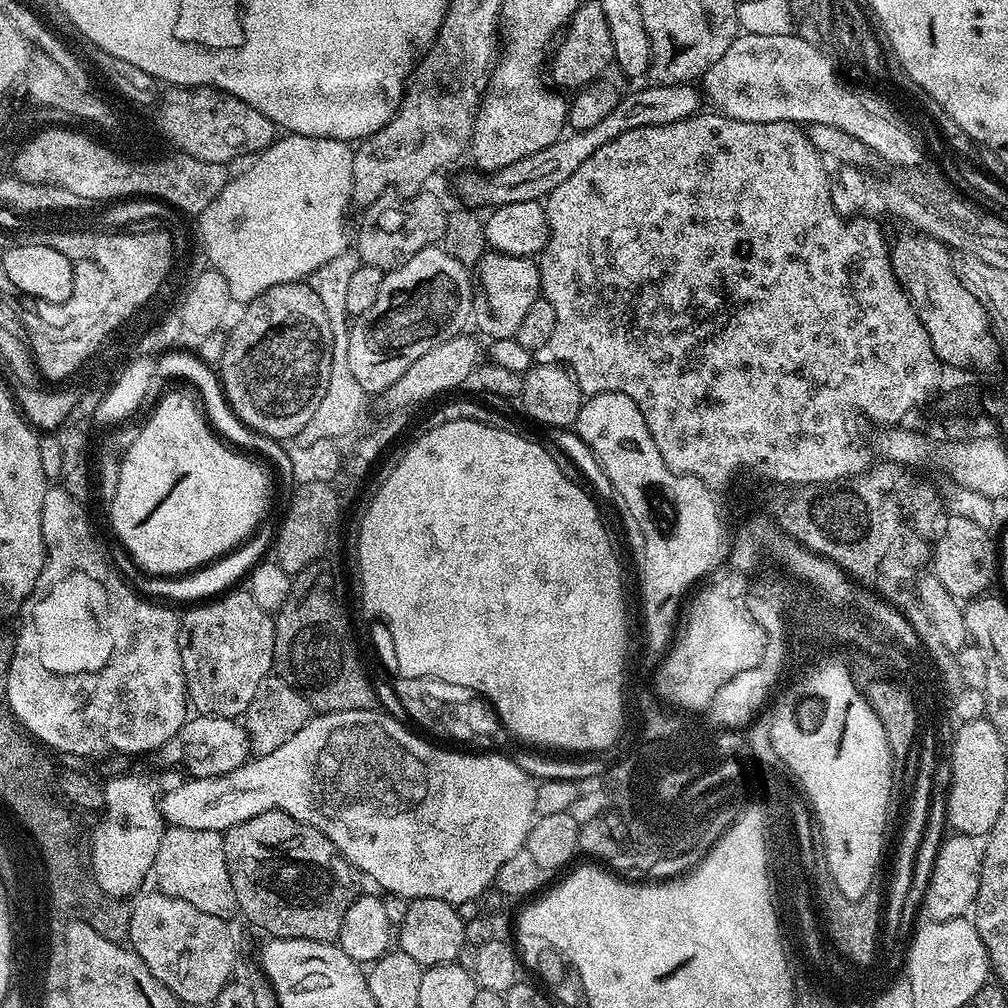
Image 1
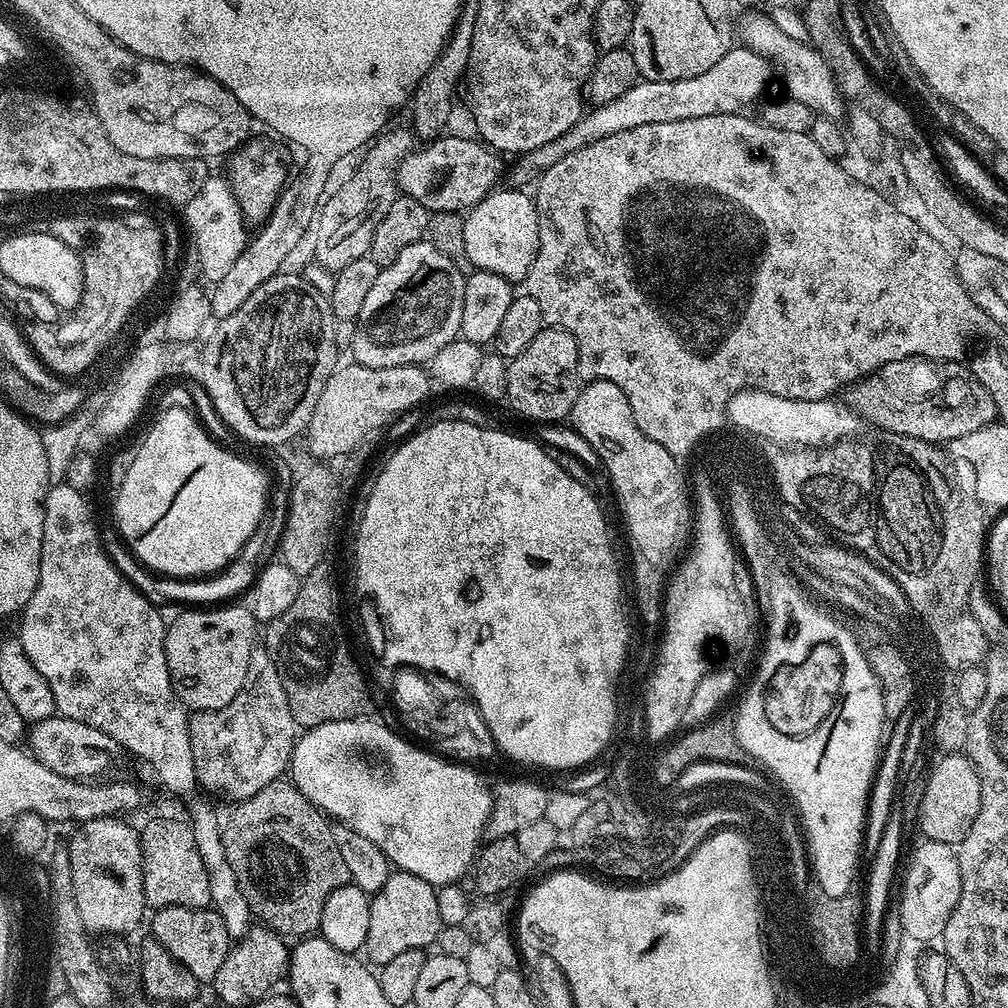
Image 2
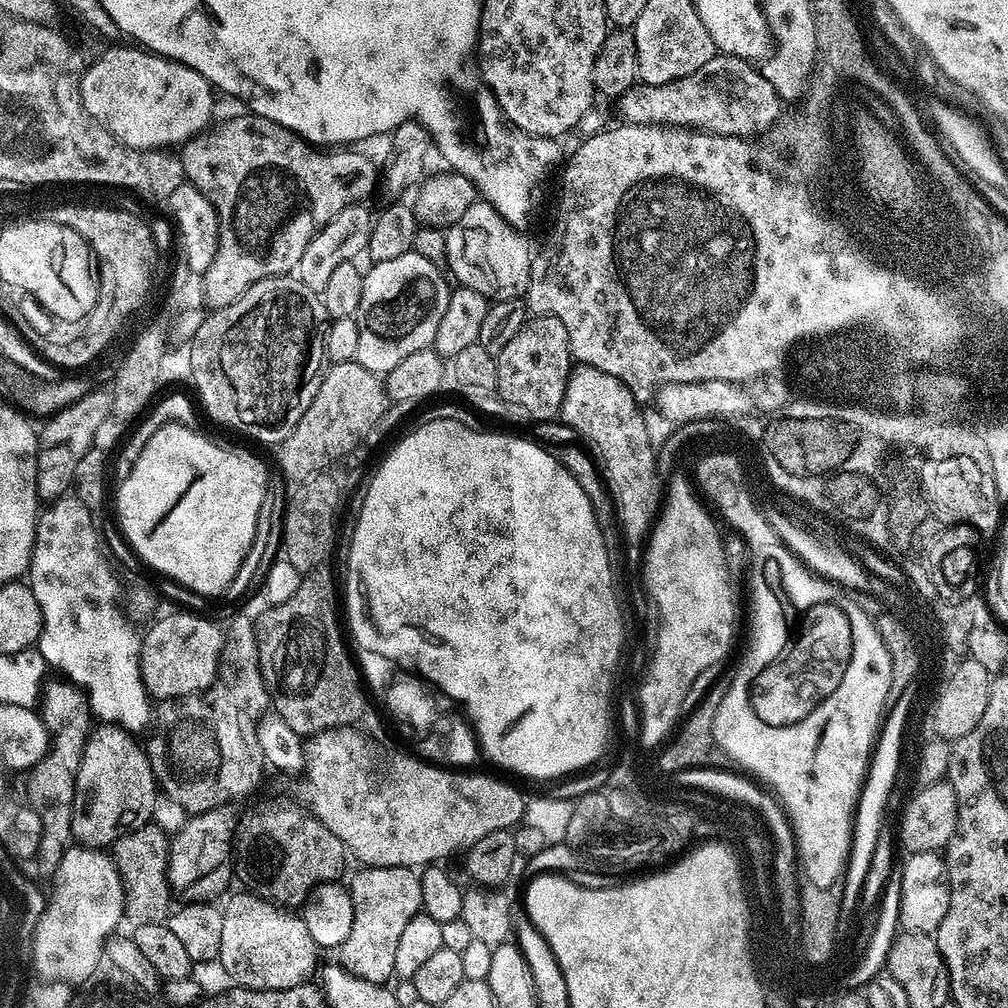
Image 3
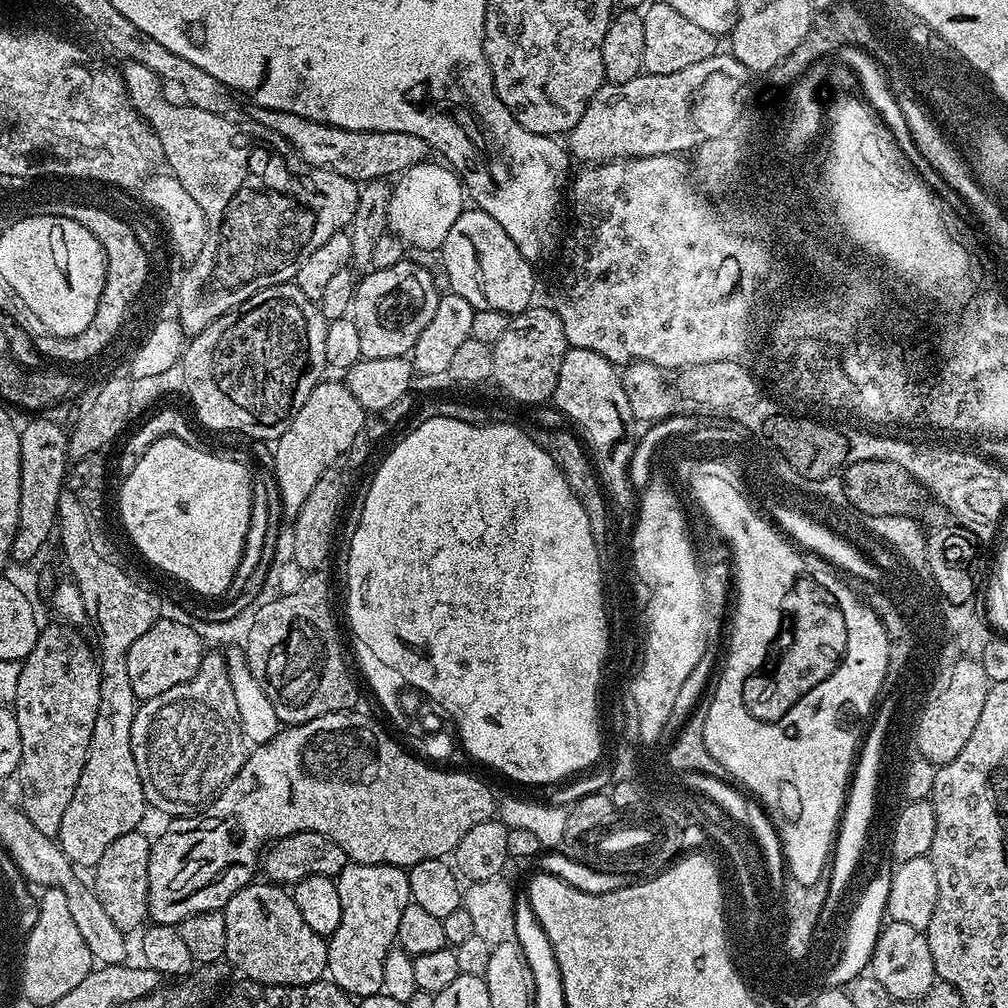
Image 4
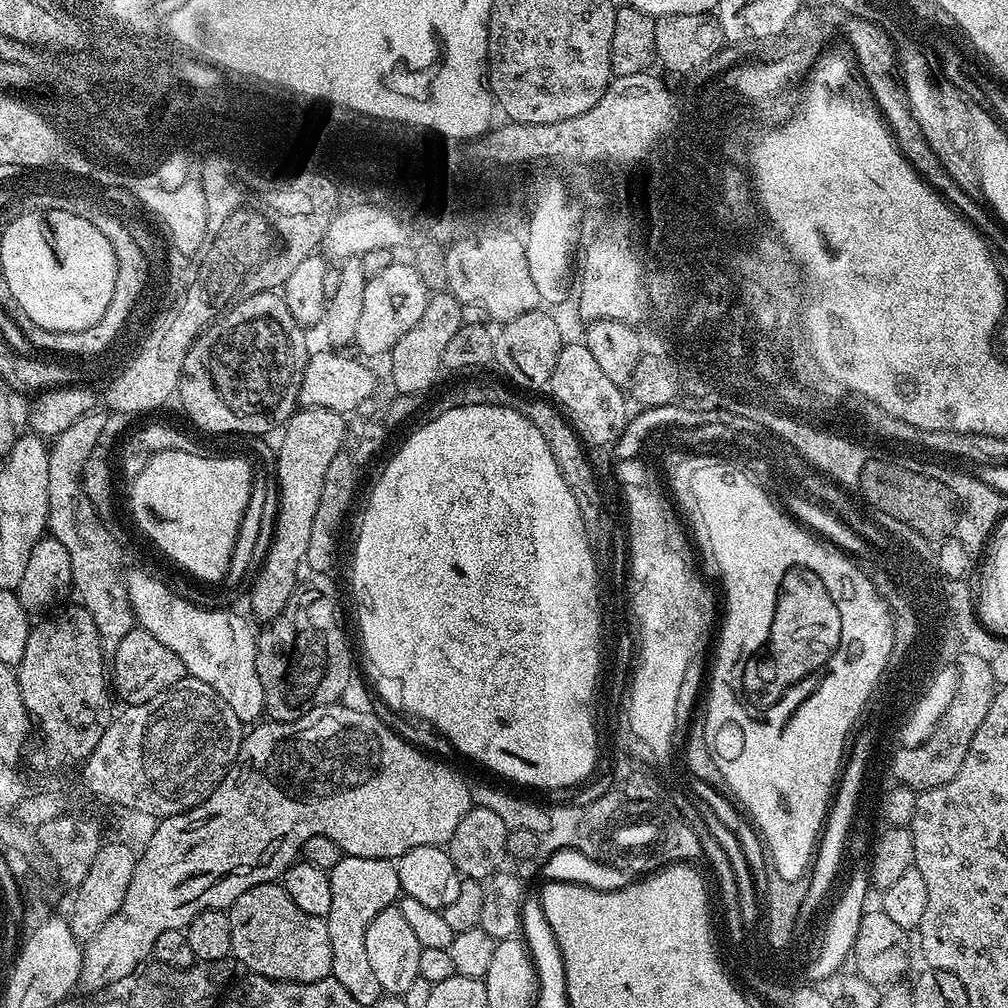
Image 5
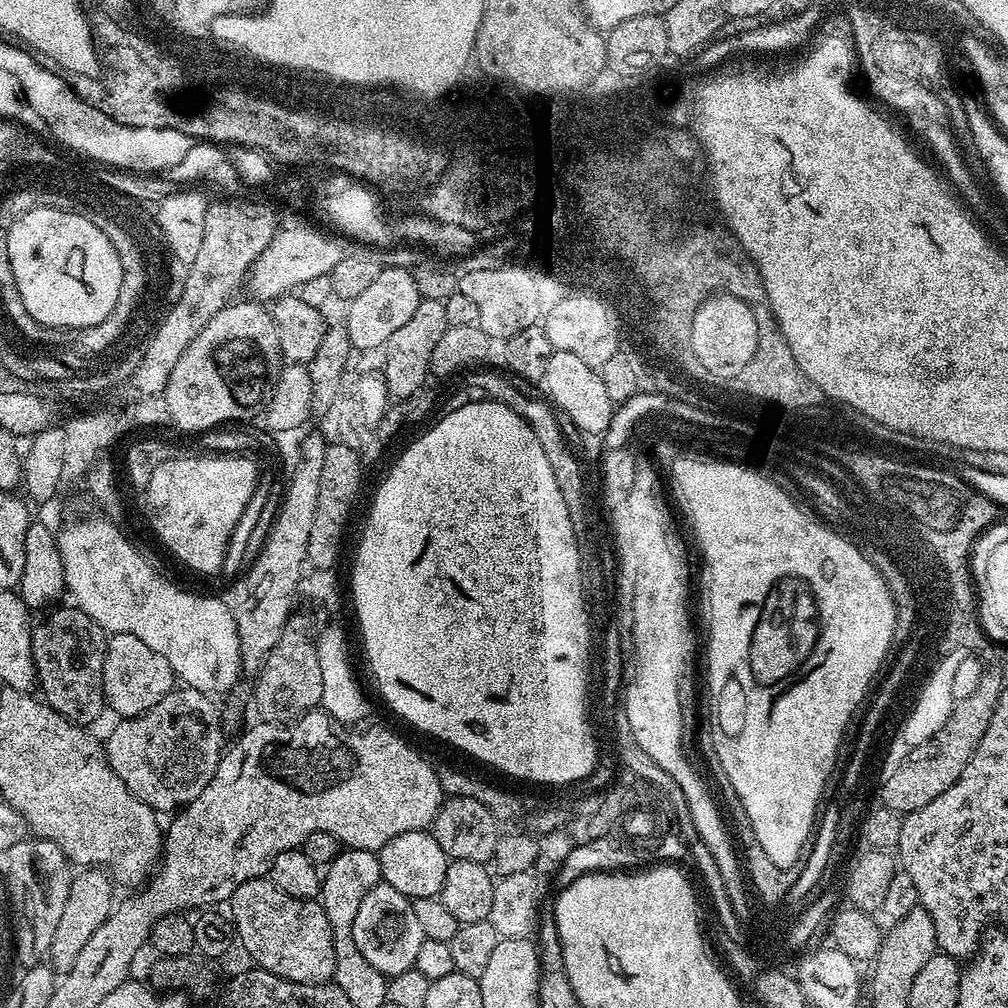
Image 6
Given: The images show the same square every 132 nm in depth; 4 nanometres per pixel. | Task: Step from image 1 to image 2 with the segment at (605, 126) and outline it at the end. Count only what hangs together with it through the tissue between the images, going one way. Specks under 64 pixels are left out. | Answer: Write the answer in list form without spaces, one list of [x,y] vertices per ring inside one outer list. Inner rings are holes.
[[[445,134],[431,142],[425,143],[423,146],[417,147],[415,150],[408,153],[405,159],[401,162],[398,167],[396,167],[396,186],[397,189],[403,195],[409,196],[410,198],[414,198],[414,202],[422,202],[422,206],[426,206],[428,208],[429,213],[433,212],[459,212],[461,214],[467,213],[469,210],[475,208],[478,202],[482,202],[494,189],[501,183],[500,175],[505,175],[506,172],[506,164],[504,168],[504,164],[500,160],[501,157],[497,155],[493,149],[485,146],[479,139],[473,138],[473,140],[467,140],[464,136],[451,136],[451,134]]]

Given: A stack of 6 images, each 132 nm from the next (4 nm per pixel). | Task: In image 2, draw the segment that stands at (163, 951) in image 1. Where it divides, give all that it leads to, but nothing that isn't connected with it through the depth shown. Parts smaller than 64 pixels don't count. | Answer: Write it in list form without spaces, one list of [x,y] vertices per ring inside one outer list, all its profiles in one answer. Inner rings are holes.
[[[170,906],[158,908],[151,913],[152,932],[155,943],[160,944],[190,974],[194,974],[197,982],[210,982],[222,970],[222,962],[226,962],[230,947],[230,937],[222,918],[211,907],[187,908],[186,906]]]

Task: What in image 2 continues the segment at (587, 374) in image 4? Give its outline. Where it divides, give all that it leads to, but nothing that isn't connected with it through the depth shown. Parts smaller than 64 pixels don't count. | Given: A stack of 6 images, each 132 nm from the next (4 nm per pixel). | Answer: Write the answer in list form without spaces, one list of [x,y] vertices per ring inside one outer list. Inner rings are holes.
[[[590,380],[590,381],[587,381],[587,383],[585,383],[583,385],[583,387],[581,387],[580,393],[578,394],[578,398],[576,399],[576,401],[574,402],[574,406],[572,407],[572,414],[571,414],[571,417],[570,417],[570,424],[571,424],[571,427],[576,429],[576,432],[578,434],[582,434],[582,438],[586,438],[586,442],[590,442],[590,446],[598,454],[598,458],[600,459],[603,471],[605,471],[605,470],[608,471],[608,480],[609,480],[610,483],[612,483],[613,490],[616,491],[616,500],[617,500],[618,503],[620,503],[620,508],[618,508],[619,515],[624,516],[626,518],[627,524],[630,527],[632,527],[632,529],[633,529],[632,541],[634,542],[634,555],[637,558],[640,559],[641,599],[642,599],[643,602],[645,602],[645,607],[650,609],[650,614],[653,617],[653,616],[656,615],[655,607],[657,605],[657,591],[658,591],[658,589],[660,589],[663,586],[663,584],[662,584],[662,573],[665,570],[673,568],[673,566],[677,563],[677,561],[679,561],[681,559],[682,553],[685,551],[685,549],[687,549],[689,547],[690,537],[693,535],[693,532],[694,532],[694,508],[693,508],[693,505],[690,503],[690,492],[689,492],[689,489],[687,488],[688,492],[687,492],[686,489],[684,489],[684,478],[685,478],[685,482],[686,482],[686,476],[683,476],[683,474],[680,473],[680,468],[679,468],[678,465],[676,465],[676,464],[679,464],[678,460],[677,460],[677,457],[674,457],[671,454],[669,454],[669,452],[667,452],[666,449],[663,448],[662,446],[658,446],[658,442],[654,442],[650,438],[646,438],[646,434],[642,434],[642,430],[638,430],[638,422],[634,422],[634,414],[630,410],[630,402],[626,398],[626,394],[622,394],[622,390],[618,390],[618,386],[614,386],[614,382],[606,382],[605,380]]]

